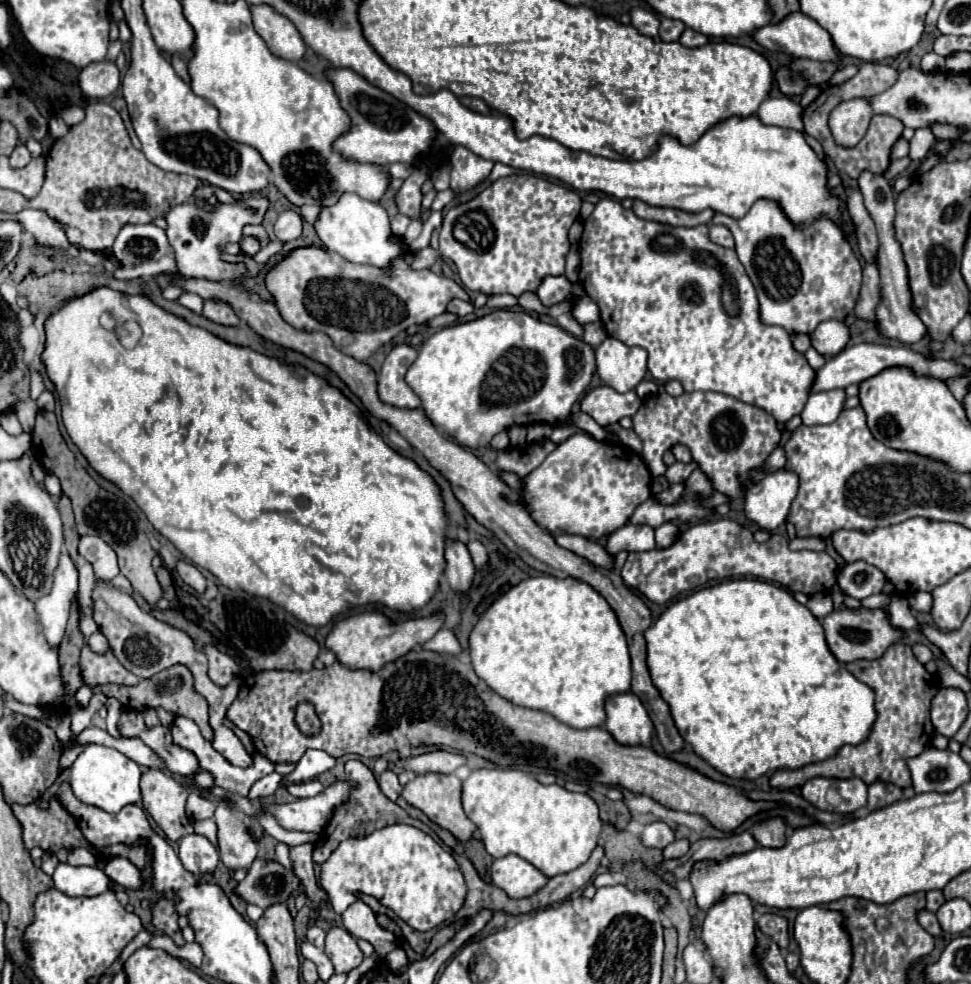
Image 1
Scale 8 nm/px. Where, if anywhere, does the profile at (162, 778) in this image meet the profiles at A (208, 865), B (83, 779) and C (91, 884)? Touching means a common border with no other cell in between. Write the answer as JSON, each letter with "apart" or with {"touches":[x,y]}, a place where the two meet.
{"A":{"touches":[184,836]},"B":{"touches":[139,786]},"C":"apart"}

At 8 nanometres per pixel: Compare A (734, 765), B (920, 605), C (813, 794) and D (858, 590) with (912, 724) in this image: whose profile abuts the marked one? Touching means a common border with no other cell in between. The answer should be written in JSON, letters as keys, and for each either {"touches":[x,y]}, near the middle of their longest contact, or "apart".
{"A":{"touches":[843,744]},"B":"apart","C":{"touches":[836,778]},"D":"apart"}

